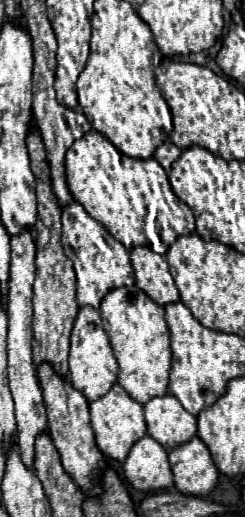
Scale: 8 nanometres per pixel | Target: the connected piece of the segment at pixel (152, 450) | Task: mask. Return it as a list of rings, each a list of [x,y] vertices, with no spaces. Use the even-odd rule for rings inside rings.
[[[143,435],[129,451],[123,473],[127,481],[141,491],[171,491],[173,473],[167,461],[167,451],[151,435]]]

